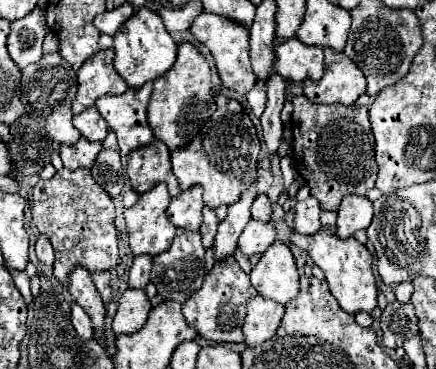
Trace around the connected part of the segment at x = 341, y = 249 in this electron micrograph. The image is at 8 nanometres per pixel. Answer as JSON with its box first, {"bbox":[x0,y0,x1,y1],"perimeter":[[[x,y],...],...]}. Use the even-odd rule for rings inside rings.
{"bbox":[288,230,378,314],"perimeter":[[[320,230],[314,236],[300,236],[300,234],[292,232],[288,240],[292,244],[296,244],[298,248],[306,250],[310,254],[310,258],[314,260],[314,264],[320,266],[320,270],[324,272],[326,282],[330,286],[330,292],[334,296],[338,294],[336,300],[344,312],[356,314],[360,310],[372,312],[376,308],[378,290],[376,290],[376,278],[372,272],[372,254],[368,252],[368,248],[364,244],[360,244],[356,238],[342,240],[328,230]]]}

